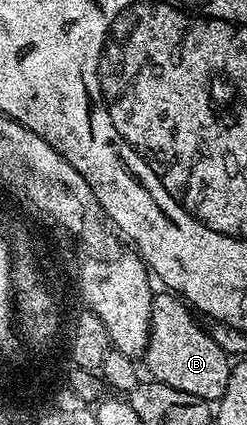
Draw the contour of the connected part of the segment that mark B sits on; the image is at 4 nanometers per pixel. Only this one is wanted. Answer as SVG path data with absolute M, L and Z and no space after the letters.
M157 292L152 299L148 346L142 361L152 372L149 373L151 380L166 383L166 387L174 387L180 393L216 403L226 391L230 357L222 351L222 347L218 347L218 343L214 343L214 339L210 339L203 324L195 319L193 310L177 294Z

